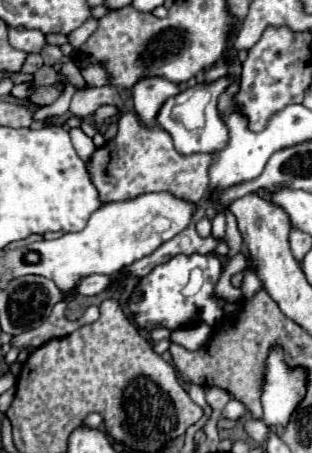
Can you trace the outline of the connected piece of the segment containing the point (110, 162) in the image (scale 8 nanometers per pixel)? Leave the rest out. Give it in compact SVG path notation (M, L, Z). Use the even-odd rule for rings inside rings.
M124 111L118 119L118 135L92 153L86 169L102 203L132 199L152 191L170 191L176 197L198 203L206 197L210 181L208 169L212 161L210 153L178 153L170 135L162 127L146 127L134 113Z

